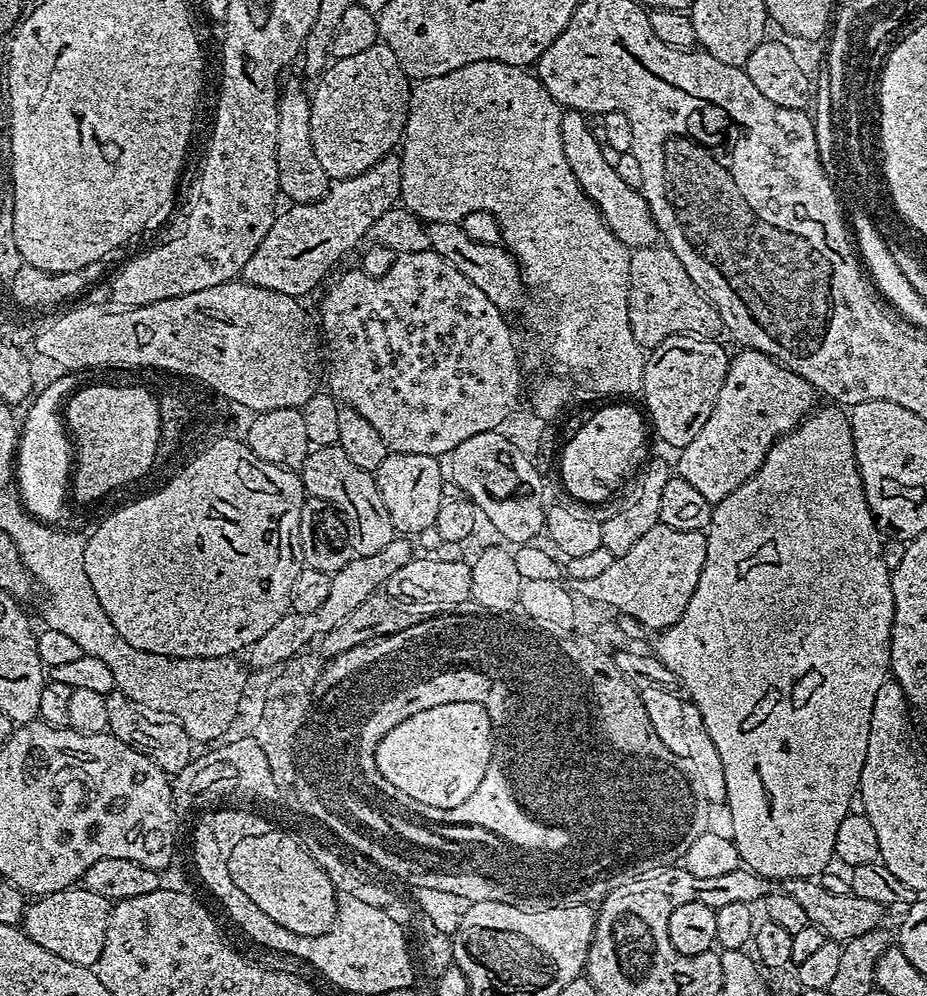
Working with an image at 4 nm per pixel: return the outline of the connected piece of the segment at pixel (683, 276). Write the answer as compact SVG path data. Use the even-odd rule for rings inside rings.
M653 246L651 248L638 248L632 252L630 258L630 274L628 275L628 313L630 314L630 330L634 330L634 338L640 343L640 347L645 350L657 348L660 343L671 336L702 336L712 338L717 335L716 331L721 331L720 315L718 310L707 298L704 293L698 290L698 286L694 286L694 282L690 278L690 274L686 274L686 266L682 266L682 262L678 262L678 258L666 246Z

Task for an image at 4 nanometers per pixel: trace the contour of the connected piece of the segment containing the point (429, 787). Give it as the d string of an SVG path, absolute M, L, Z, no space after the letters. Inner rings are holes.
M451 702L423 710L386 734L377 748L376 758L377 766L386 776L388 784L398 786L401 795L409 800L444 808L459 806L474 794L482 776L487 773L488 720L484 720L484 712L480 712L480 707L474 702Z

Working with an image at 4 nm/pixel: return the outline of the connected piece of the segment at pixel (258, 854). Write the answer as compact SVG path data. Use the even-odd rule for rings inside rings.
M286 830L283 836L260 836L260 840L235 841L227 853L230 874L238 882L246 898L270 914L278 926L286 926L294 934L321 932L333 920L333 893L337 890L319 862L303 843Z

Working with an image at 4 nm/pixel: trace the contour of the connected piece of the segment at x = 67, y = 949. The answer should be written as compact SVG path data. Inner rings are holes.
M83 886L54 890L54 894L37 896L24 909L22 931L38 946L66 958L83 968L92 968L106 946L106 926L112 913L112 904L102 894Z

